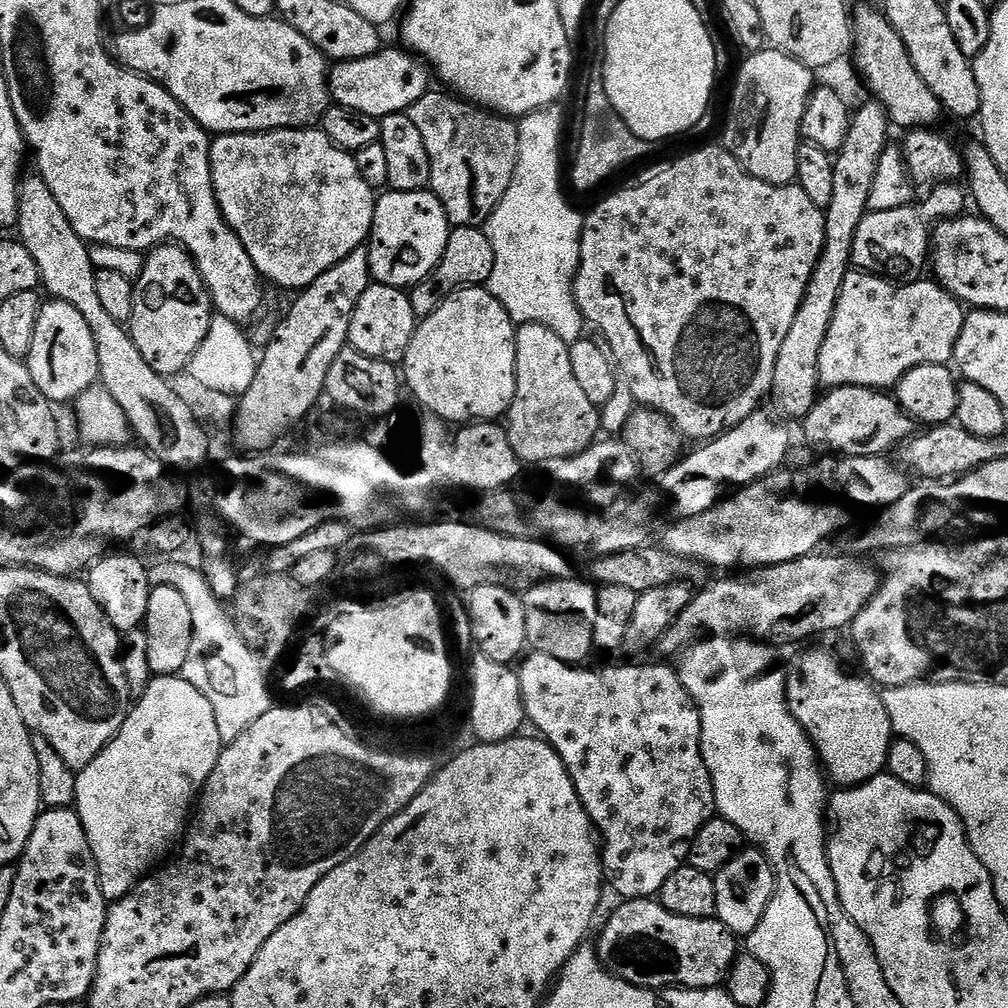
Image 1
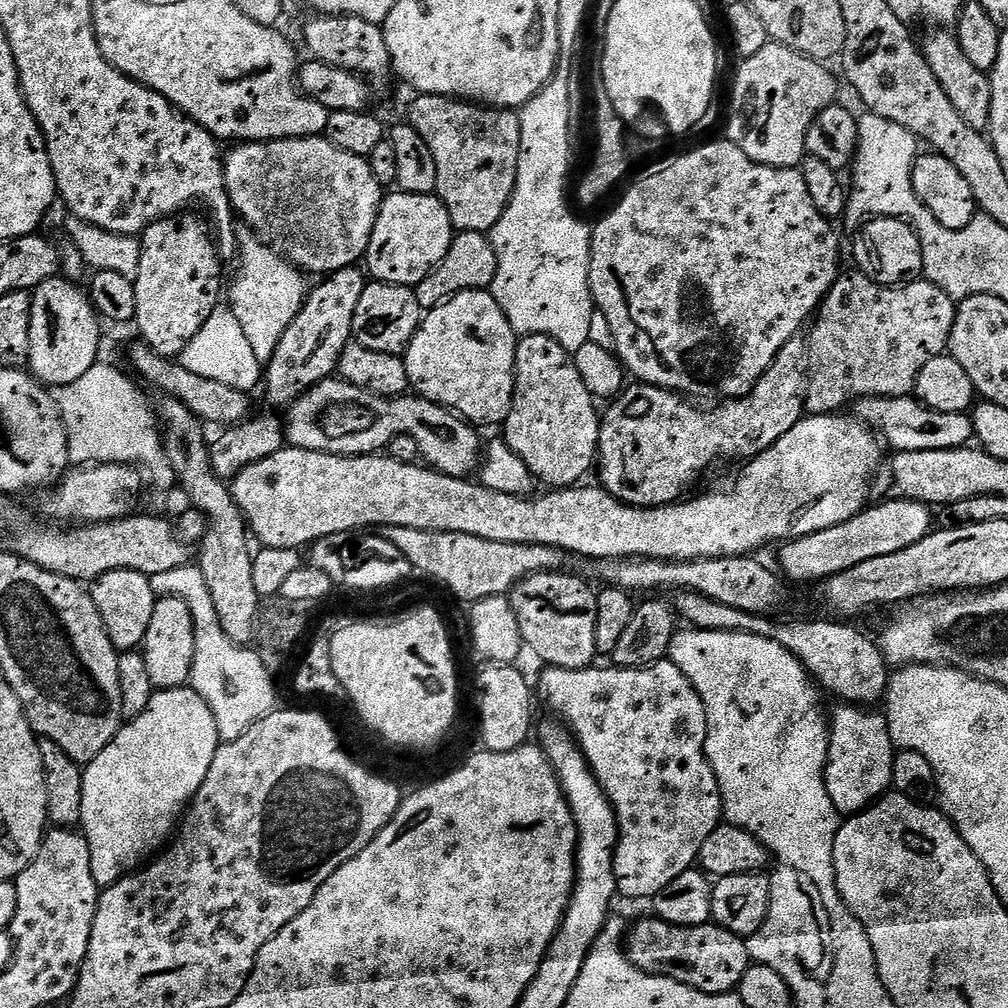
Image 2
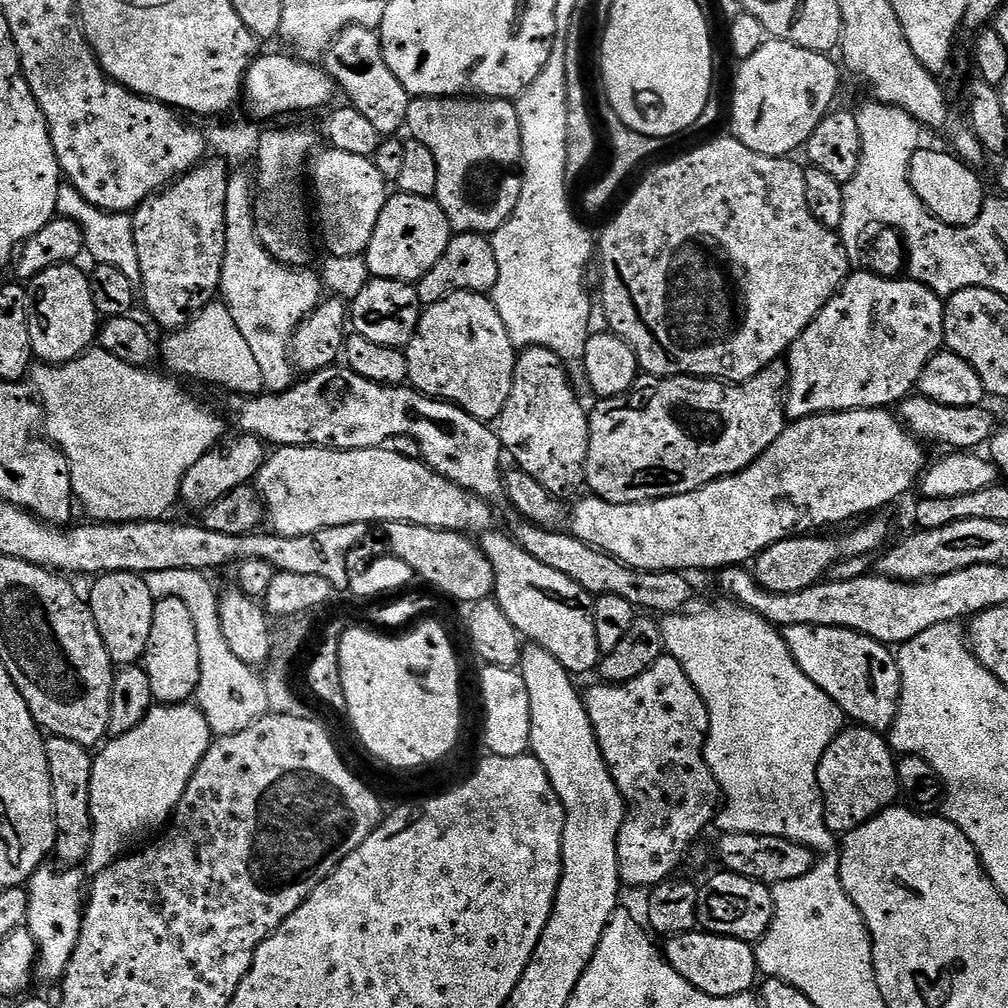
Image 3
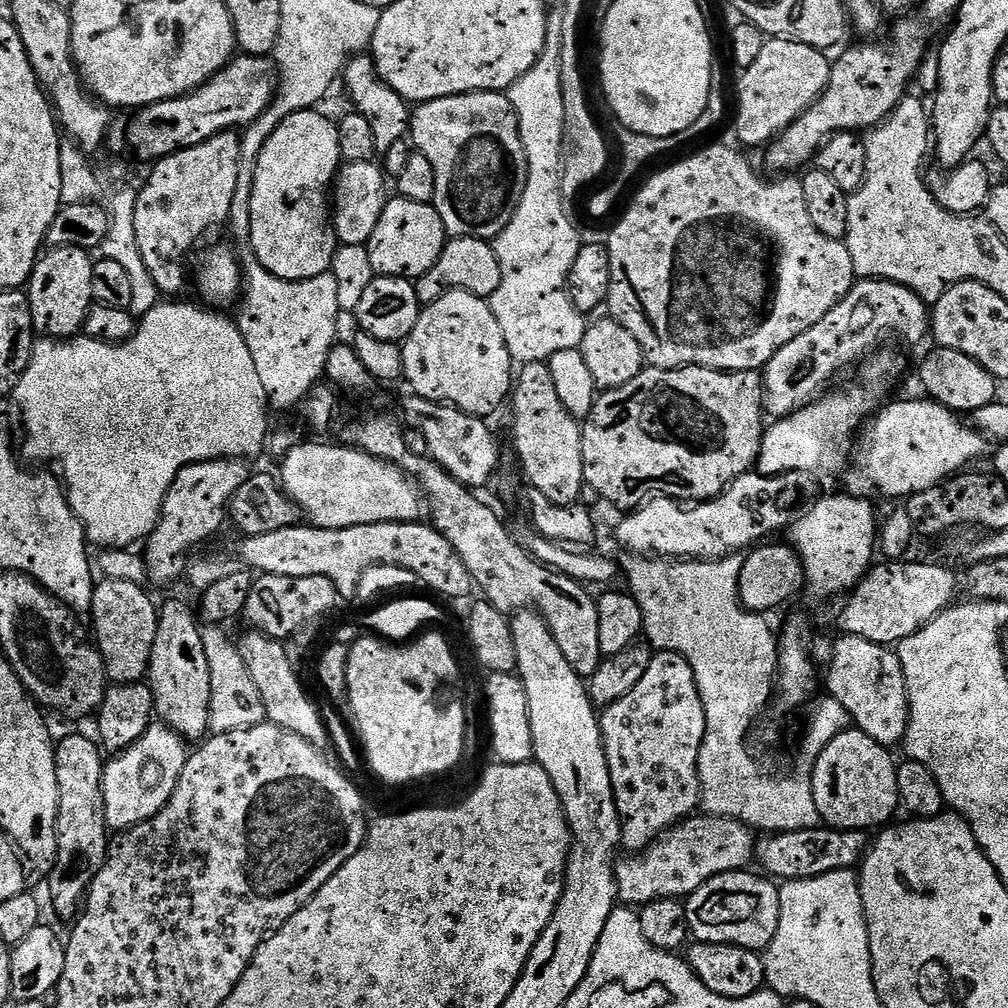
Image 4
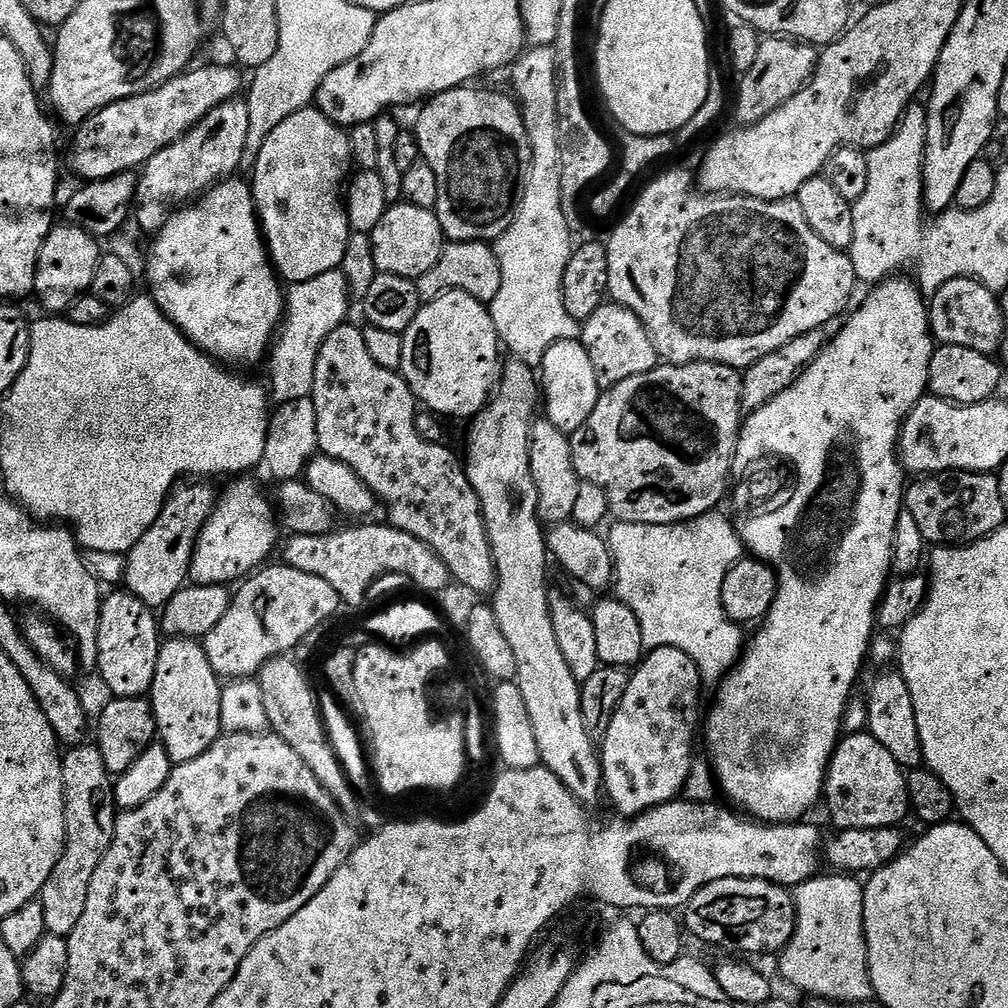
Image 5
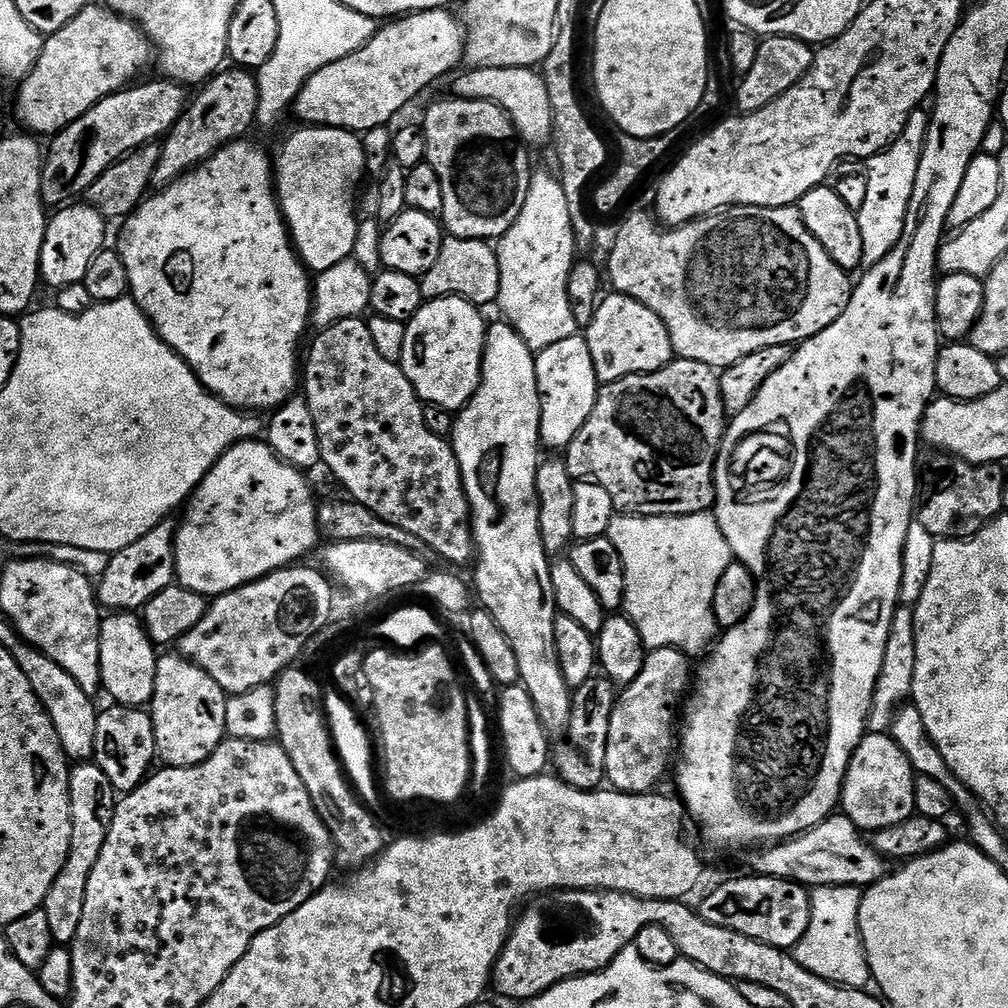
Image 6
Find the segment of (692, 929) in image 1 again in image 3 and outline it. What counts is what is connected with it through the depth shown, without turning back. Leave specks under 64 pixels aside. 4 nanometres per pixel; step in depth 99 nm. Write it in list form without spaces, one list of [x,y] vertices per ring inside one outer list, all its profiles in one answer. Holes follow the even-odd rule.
[[[697,930],[667,937],[665,944],[668,945],[662,948],[664,959],[702,994],[714,998],[730,998],[751,993],[757,987],[756,950],[747,940]]]

